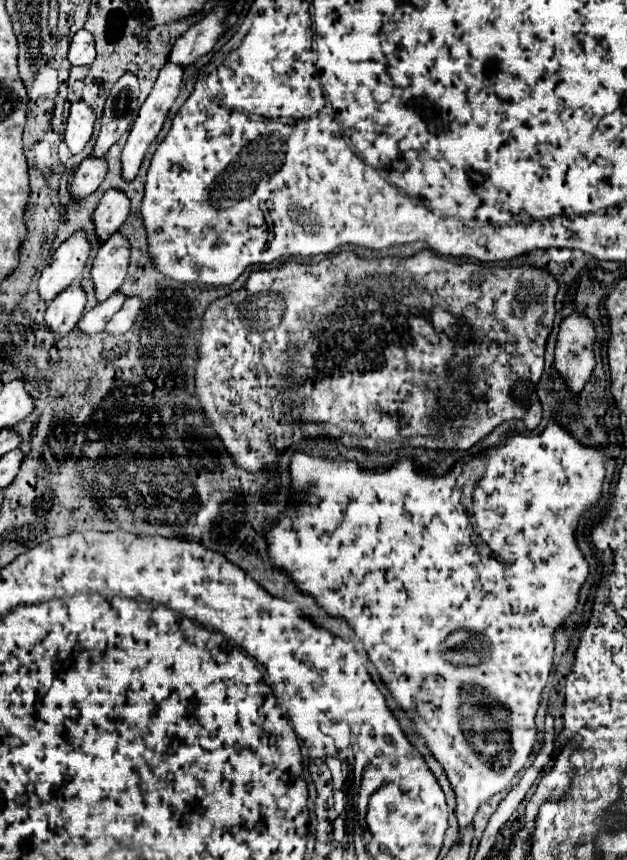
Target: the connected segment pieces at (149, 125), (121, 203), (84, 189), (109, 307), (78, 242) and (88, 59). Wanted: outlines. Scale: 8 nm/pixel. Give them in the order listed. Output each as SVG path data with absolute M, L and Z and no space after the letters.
M172 61L164 63L164 67L160 69L160 75L158 75L158 79L156 79L156 83L154 83L154 87L152 87L152 93L146 97L144 105L140 107L138 117L136 117L136 121L134 121L134 125L132 125L132 131L130 131L130 135L128 135L126 147L124 147L124 151L122 151L122 173L124 173L124 179L126 179L126 181L132 181L132 179L136 177L138 167L140 167L140 163L142 163L142 159L144 159L144 153L146 153L148 145L150 145L150 143L156 139L156 135L160 133L160 129L162 129L162 125L164 125L164 121L166 121L166 115L168 115L170 107L174 105L174 101L176 101L176 97L178 97L178 93L180 93L182 75L184 75L184 69L182 69L180 65L176 65L176 63L172 63Z
M108 189L94 211L94 225L100 241L106 241L130 215L130 199L120 189Z
M104 157L82 159L82 163L72 179L72 187L70 187L72 199L82 199L82 197L88 197L90 193L94 193L98 189L98 185L102 183L106 171L108 171L108 163Z
M114 291L106 301L96 303L94 309L90 309L88 313L84 313L84 317L78 321L78 327L82 331L88 331L88 333L104 329L106 323L110 321L110 317L122 307L124 299L126 299L126 295L122 291Z
M80 229L54 251L38 281L38 293L42 301L52 301L60 291L64 291L64 287L70 287L70 283L80 279L90 249L88 235Z
M80 29L70 43L68 51L68 61L72 65L90 65L96 59L96 49L94 49L94 37L90 31Z

